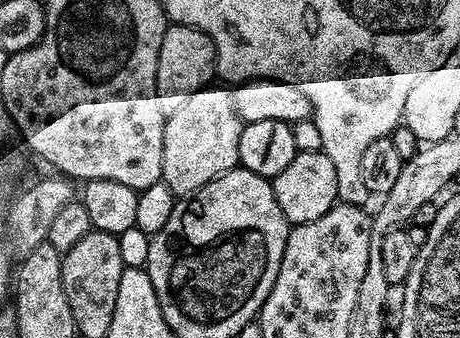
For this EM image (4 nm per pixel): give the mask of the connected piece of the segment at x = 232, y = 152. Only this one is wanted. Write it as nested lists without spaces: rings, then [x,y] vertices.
[[[209,85],[183,96],[176,108],[167,112],[162,137],[162,182],[177,197],[193,195],[219,175],[232,171],[240,162],[238,137],[244,123],[232,104],[227,86]]]

